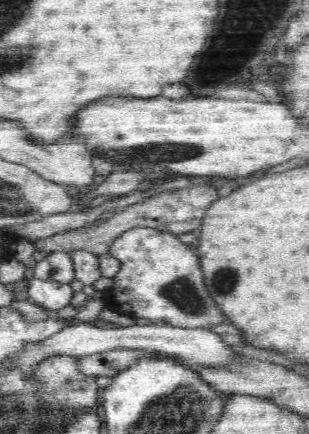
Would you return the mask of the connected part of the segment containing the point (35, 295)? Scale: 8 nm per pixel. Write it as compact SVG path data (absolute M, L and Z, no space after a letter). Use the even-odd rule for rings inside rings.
M32 278L29 281L29 301L45 308L48 311L56 312L70 306L70 301L75 295L74 289L68 283L56 283L54 281L42 281Z

